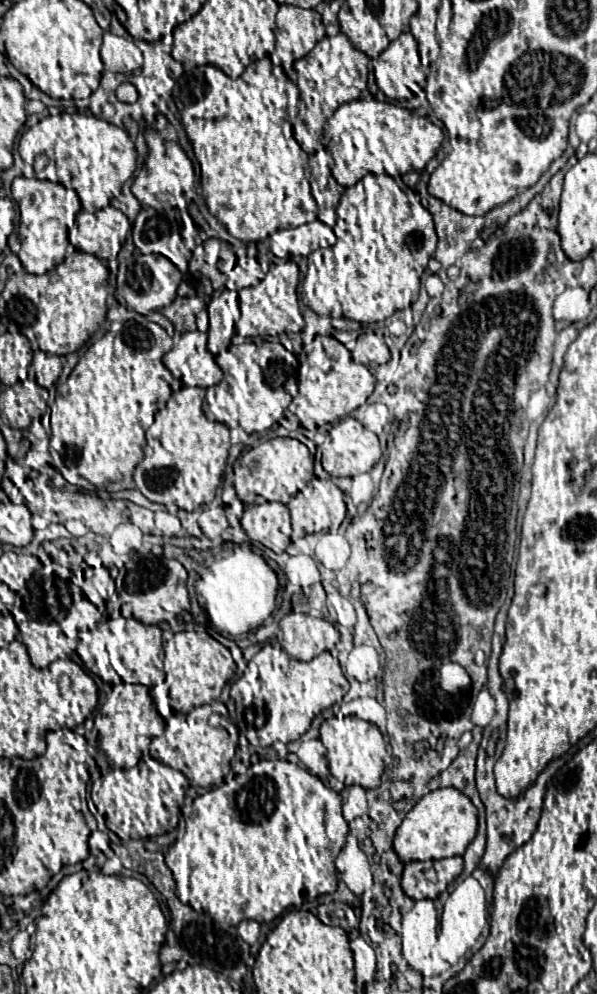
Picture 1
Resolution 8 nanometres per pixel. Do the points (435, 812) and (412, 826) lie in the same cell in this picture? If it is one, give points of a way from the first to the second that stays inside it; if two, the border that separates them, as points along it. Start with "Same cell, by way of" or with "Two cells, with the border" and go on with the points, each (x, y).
Same cell, by way of (425, 824)

